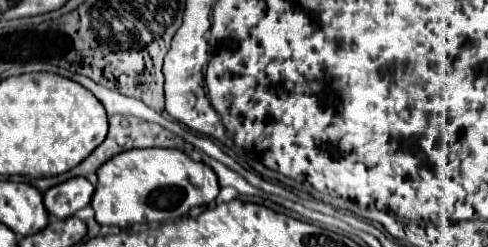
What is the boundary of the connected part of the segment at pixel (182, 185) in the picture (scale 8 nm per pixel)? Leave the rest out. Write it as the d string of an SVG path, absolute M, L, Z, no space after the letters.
M179 149L123 151L97 169L97 187L91 199L95 221L127 229L135 223L165 223L185 215L191 207L207 205L219 195L217 175L201 161L193 161Z

